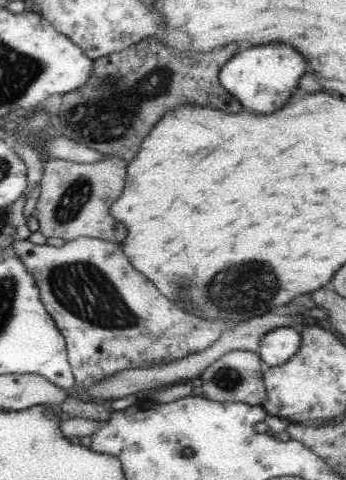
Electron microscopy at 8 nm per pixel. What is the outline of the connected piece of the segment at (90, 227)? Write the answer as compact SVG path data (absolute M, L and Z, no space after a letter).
M104 155L102 160L90 163L59 158L46 160L42 179L38 181L40 193L32 211L38 222L36 232L45 238L54 236L65 241L90 237L120 244L126 236L126 227L116 221L108 210L124 186L126 168L127 163L116 156Z

